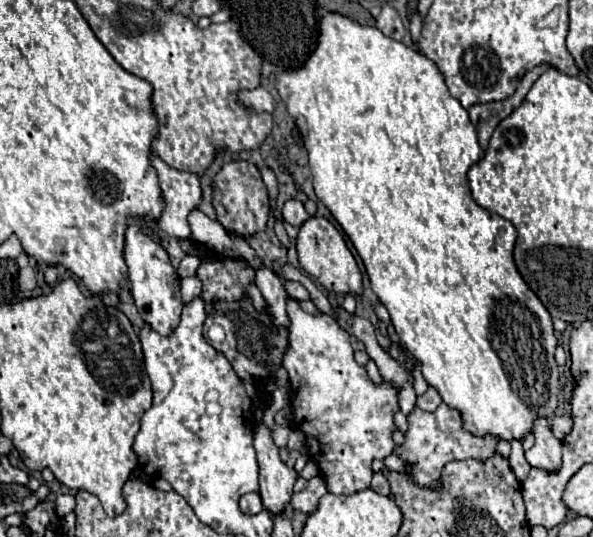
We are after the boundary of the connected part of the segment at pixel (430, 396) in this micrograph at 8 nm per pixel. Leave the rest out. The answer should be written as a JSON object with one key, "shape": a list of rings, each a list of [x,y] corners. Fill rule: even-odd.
{"shape":[[[429,386],[429,390],[427,390],[423,396],[417,398],[417,406],[419,406],[421,410],[427,410],[427,412],[433,412],[439,404],[441,404],[441,396],[439,396],[439,392],[437,392],[435,388],[431,388],[431,386]]]}

